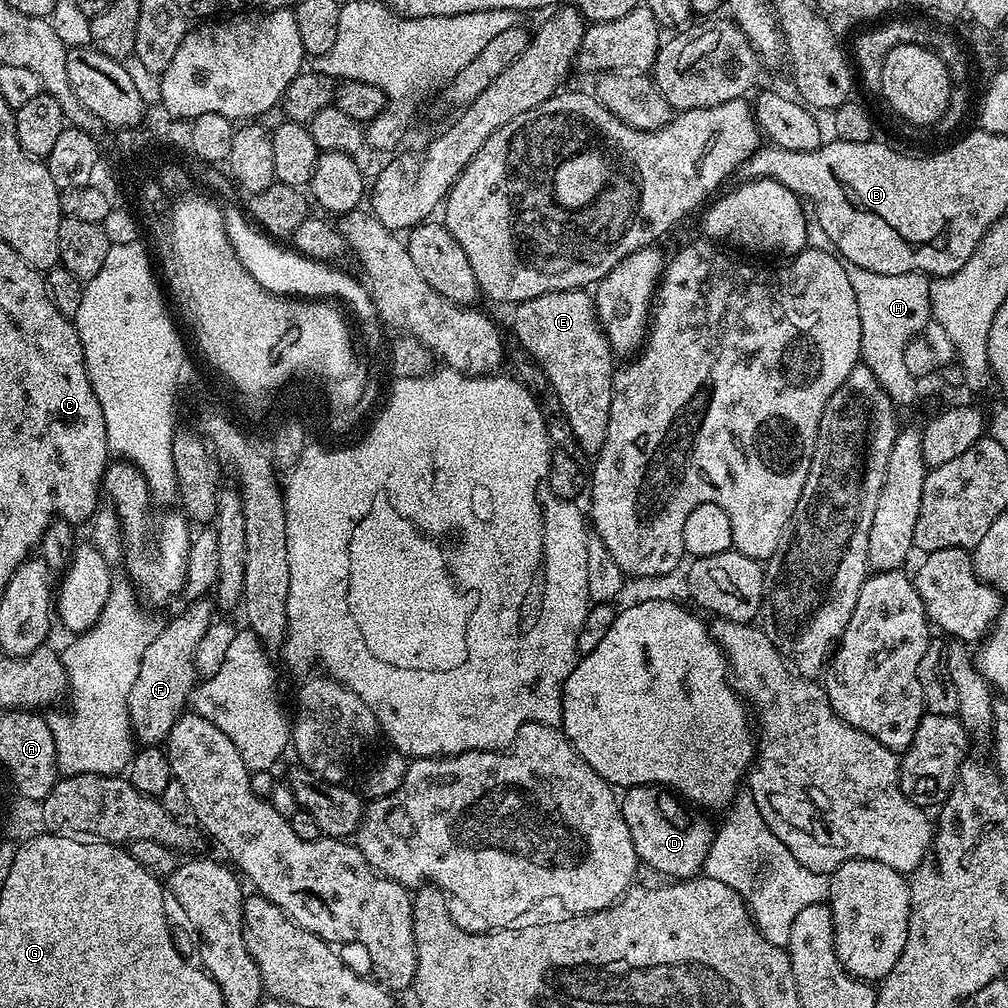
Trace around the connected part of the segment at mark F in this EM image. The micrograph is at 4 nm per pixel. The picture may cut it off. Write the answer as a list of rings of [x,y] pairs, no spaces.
[[[211,599],[193,600],[185,612],[180,612],[168,625],[157,631],[154,642],[142,654],[134,686],[128,699],[128,724],[144,746],[160,746],[165,743],[178,718],[184,715],[190,704],[190,697],[198,683],[194,666],[194,650],[198,641],[206,634],[206,626],[214,619]]]

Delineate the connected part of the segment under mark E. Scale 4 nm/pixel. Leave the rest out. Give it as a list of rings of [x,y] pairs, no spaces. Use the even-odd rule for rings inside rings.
[[[583,288],[544,292],[538,298],[530,298],[515,305],[513,312],[516,312],[512,316],[512,328],[516,331],[516,340],[536,359],[537,366],[544,371],[544,376],[548,379],[561,410],[564,411],[564,420],[568,423],[573,438],[580,443],[582,451],[589,454],[600,452],[602,442],[606,442],[606,426],[610,426],[614,353],[608,344],[608,335],[596,317],[595,299]]]

